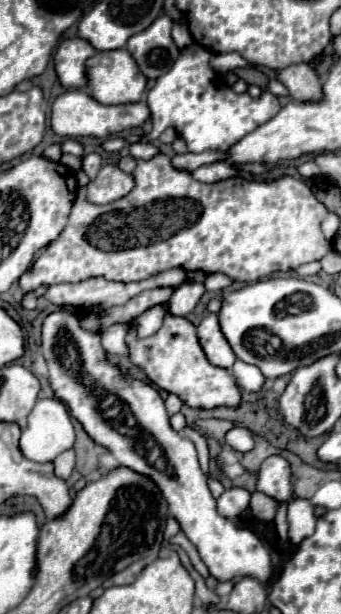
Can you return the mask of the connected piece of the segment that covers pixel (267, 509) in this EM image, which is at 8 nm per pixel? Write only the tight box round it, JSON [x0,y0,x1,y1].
[249,492,277,522]

